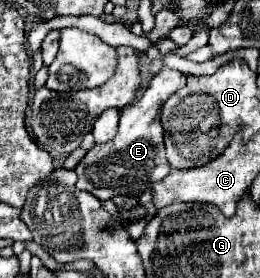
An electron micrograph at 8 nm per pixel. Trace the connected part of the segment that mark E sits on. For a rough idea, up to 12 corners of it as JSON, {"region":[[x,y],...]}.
{"region":[[163,68],[117,136],[75,168],[99,200],[141,196],[171,168],[159,112],[185,74]]}

